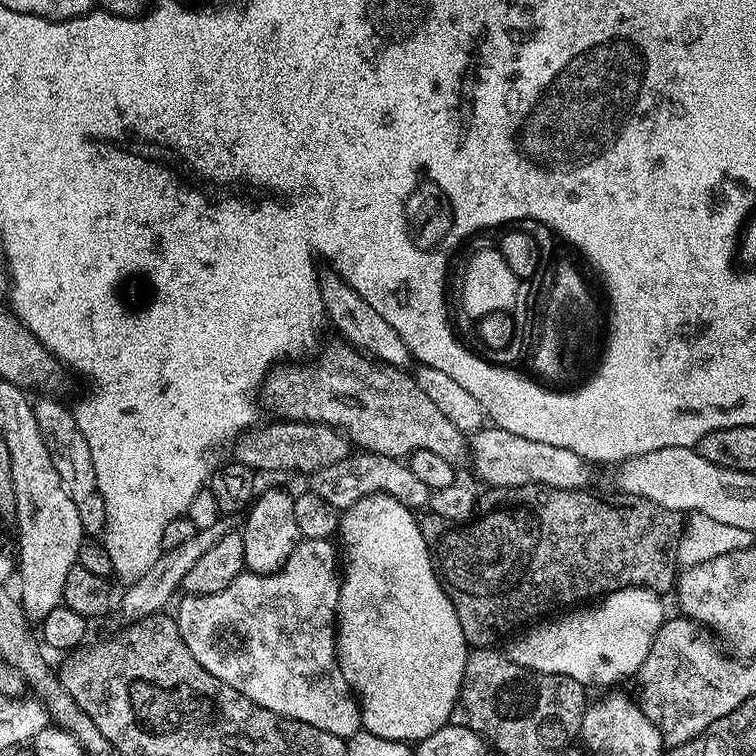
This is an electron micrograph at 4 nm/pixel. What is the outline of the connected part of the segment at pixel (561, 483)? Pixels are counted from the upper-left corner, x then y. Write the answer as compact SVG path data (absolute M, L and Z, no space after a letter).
M485 426L471 433L470 465L476 476L493 489L521 488L523 484L541 484L547 488L588 488L591 485L593 465L574 450L562 450L562 446L550 446L550 442L530 442L530 438L518 438L510 430Z

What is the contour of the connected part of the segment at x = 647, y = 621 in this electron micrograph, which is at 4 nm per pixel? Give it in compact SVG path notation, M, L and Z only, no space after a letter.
M620 588L591 606L577 607L572 616L556 614L551 617L552 624L533 623L524 630L529 632L521 631L515 637L517 640L506 648L506 655L532 672L562 674L585 686L612 684L631 672L632 675L639 673L646 662L654 638L666 619L660 600L663 599L649 588Z

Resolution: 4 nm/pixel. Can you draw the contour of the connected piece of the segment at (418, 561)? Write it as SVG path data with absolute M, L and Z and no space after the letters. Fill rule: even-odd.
M369 492L361 494L343 509L338 520L338 544L344 547L344 560L342 556L342 579L340 582L340 597L336 607L336 623L334 635L336 638L336 661L340 664L346 682L352 688L352 694L360 705L360 722L363 731L374 734L378 738L399 740L401 742L419 742L426 739L434 730L453 719L452 711L457 711L460 699L460 687L464 681L464 671L468 661L470 645L462 634L462 622L458 622L458 614L450 602L444 585L438 575L437 565L434 563L430 544L424 541L424 532L416 521L417 513L407 508L397 496L389 496L387 492Z

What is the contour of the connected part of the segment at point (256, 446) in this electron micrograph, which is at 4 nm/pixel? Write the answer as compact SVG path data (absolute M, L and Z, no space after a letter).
M302 420L276 423L280 424L268 424L265 428L256 426L245 431L235 441L235 459L260 474L280 472L283 468L288 472L311 474L350 455L350 441L339 428L331 428L329 424L310 424Z

